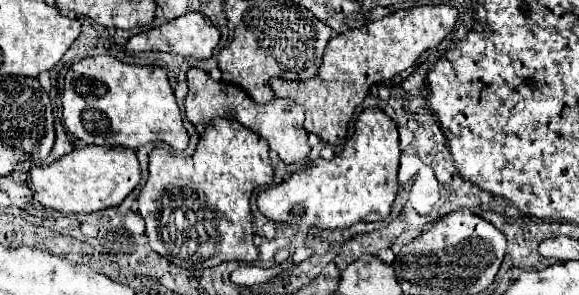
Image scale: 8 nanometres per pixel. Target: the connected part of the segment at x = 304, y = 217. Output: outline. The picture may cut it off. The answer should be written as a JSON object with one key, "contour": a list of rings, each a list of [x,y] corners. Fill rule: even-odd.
{"contour":[[[380,108],[362,110],[352,136],[332,158],[314,160],[306,170],[294,172],[288,180],[258,194],[258,210],[274,222],[316,228],[348,228],[356,222],[374,222],[390,214],[398,192],[398,130]]]}

